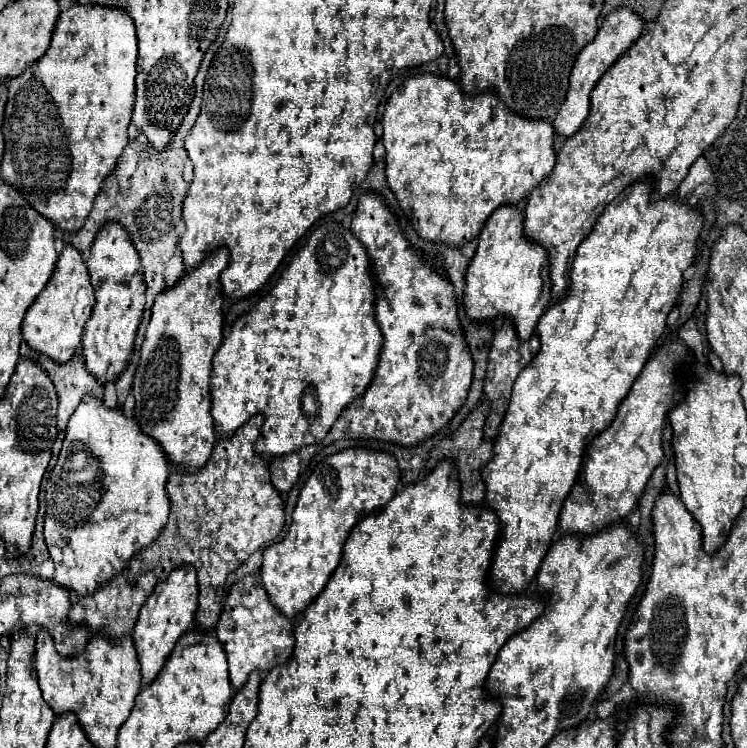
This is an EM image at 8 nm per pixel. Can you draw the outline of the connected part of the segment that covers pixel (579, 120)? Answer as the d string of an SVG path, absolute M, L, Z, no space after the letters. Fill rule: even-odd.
M617 8L617 10L611 10L599 32L597 32L597 38L593 38L593 42L589 42L581 54L577 56L575 60L575 66L571 70L571 76L569 76L569 92L567 92L567 98L563 102L563 106L559 108L555 120L553 120L553 126L555 126L555 132L559 136L565 136L569 138L573 132L577 132L581 128L581 124L585 122L585 118L589 116L589 110L591 110L591 100L589 100L589 94L591 90L595 88L597 80L605 74L605 70L643 34L643 26L645 22L641 22L641 14L633 14L629 8Z

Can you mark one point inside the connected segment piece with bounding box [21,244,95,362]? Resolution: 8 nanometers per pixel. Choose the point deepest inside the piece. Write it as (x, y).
(54, 323)

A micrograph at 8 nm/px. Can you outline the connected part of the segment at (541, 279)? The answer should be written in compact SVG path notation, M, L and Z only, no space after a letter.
M499 206L485 222L479 234L477 252L467 268L467 284L463 304L467 314L475 320L491 320L497 314L507 314L515 322L515 330L521 340L529 340L541 314L551 304L551 276L549 276L549 252L525 236L523 232L523 212L517 206Z

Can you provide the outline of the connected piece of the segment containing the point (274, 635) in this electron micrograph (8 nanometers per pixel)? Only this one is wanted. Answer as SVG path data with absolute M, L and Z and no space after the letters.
M259 572L243 574L235 584L229 586L225 608L219 616L215 634L227 652L229 680L235 690L239 690L247 682L249 672L253 672L255 668L261 672L269 672L273 666L285 664L287 658L293 654L291 620L271 604L259 580Z

